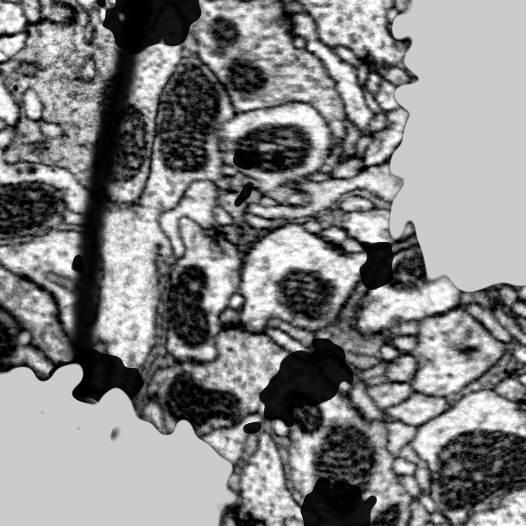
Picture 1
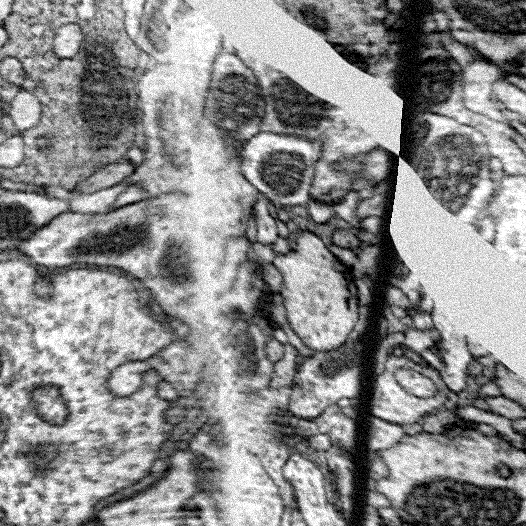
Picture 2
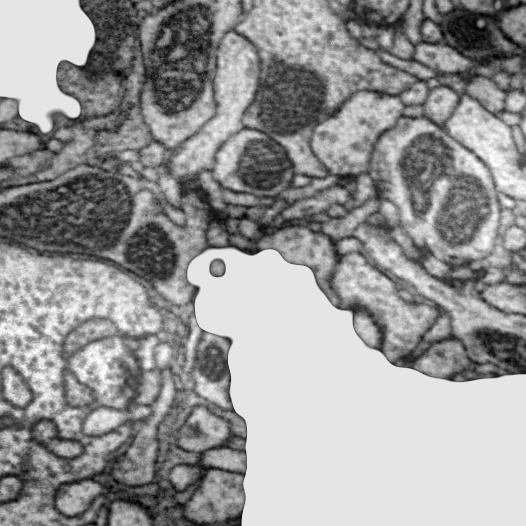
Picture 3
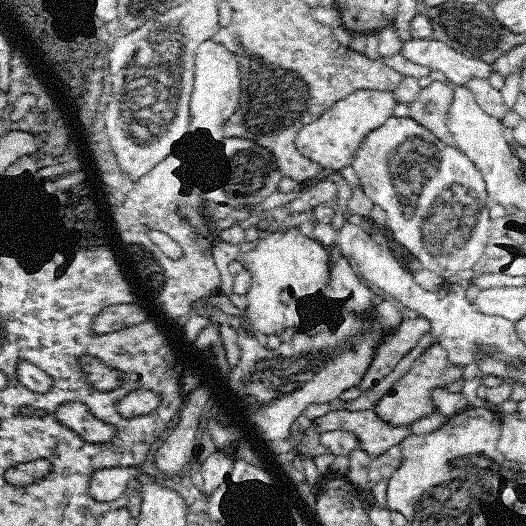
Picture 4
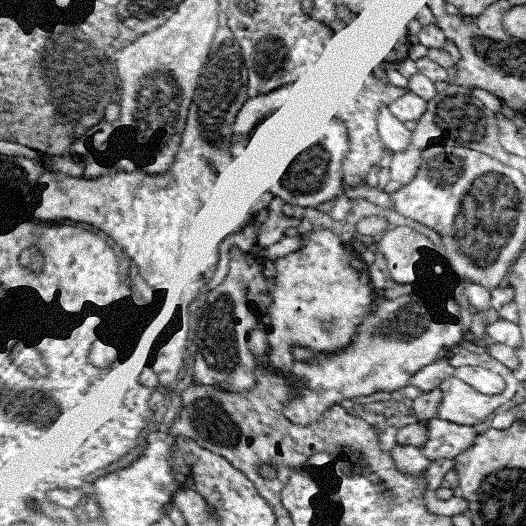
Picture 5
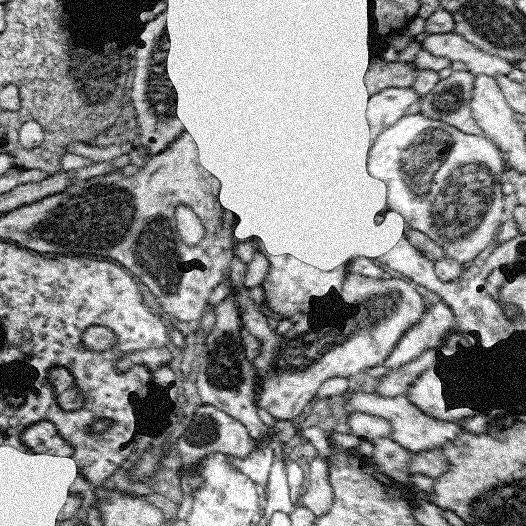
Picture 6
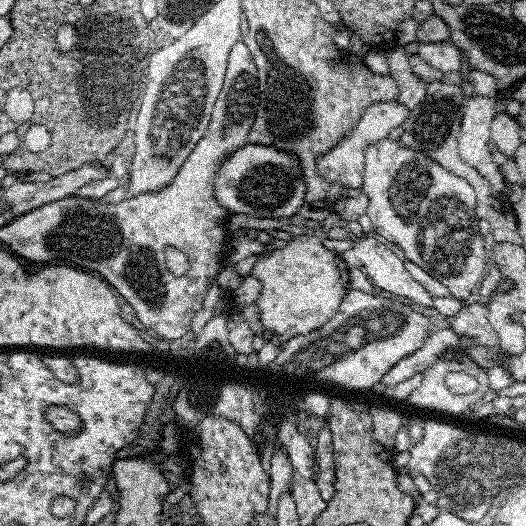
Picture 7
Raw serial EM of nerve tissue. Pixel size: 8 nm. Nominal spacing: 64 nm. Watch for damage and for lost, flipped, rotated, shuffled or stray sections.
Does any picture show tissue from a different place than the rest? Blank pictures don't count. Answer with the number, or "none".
none

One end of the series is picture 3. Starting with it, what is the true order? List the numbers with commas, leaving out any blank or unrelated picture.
3, 4, 6, 7, 2, 5, 1

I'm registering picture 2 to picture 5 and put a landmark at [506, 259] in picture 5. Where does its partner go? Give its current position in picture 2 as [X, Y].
[472, 204]

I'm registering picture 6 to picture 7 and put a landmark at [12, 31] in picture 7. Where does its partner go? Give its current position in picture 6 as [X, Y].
[1, 27]

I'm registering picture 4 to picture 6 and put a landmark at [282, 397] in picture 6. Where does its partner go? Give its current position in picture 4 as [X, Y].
[264, 417]

